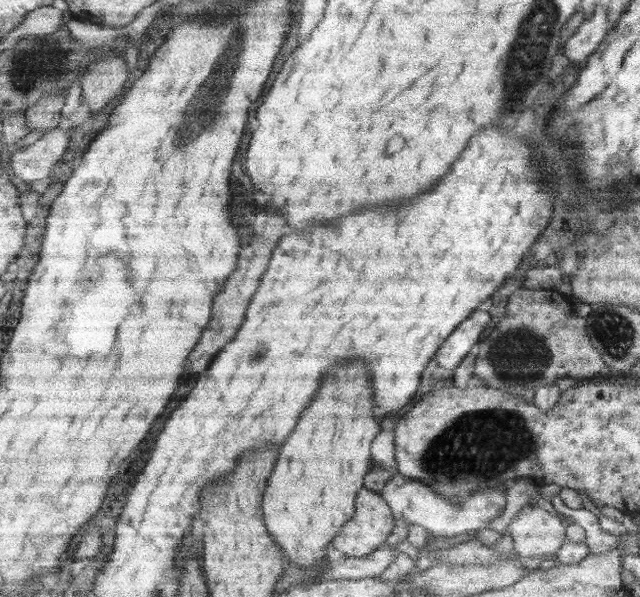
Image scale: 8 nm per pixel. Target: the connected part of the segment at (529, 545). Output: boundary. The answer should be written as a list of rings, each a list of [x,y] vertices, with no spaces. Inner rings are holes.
[[[532,504],[519,511],[506,533],[511,534],[514,550],[523,559],[556,553],[567,540],[565,522]]]

